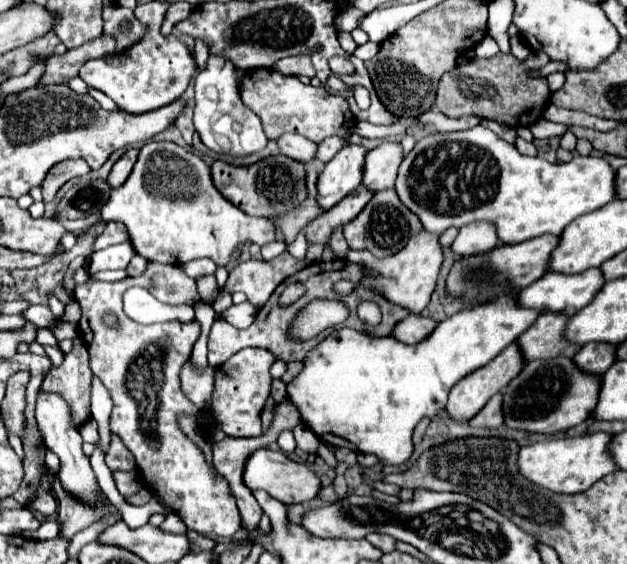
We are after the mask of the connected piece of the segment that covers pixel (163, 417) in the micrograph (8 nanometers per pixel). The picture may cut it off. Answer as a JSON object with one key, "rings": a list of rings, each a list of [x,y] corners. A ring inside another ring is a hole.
{"rings":[[[149,263],[141,277],[127,277],[117,283],[105,283],[89,277],[83,285],[75,287],[73,297],[81,305],[81,321],[77,329],[81,331],[81,339],[89,349],[89,367],[93,375],[103,381],[113,399],[111,431],[123,439],[127,449],[135,455],[143,479],[151,483],[155,495],[185,521],[187,529],[197,533],[215,533],[219,537],[233,537],[241,527],[235,497],[225,477],[221,477],[215,467],[205,461],[203,451],[179,427],[181,411],[197,425],[201,417],[201,409],[187,401],[179,387],[181,365],[189,359],[201,327],[195,321],[167,321],[153,325],[135,323],[123,313],[121,307],[123,291],[133,285],[145,287],[153,297],[169,305],[199,303],[195,279],[187,277],[177,265]],[[105,313],[115,313],[119,317],[121,325],[117,331],[103,325],[101,317]]]}

